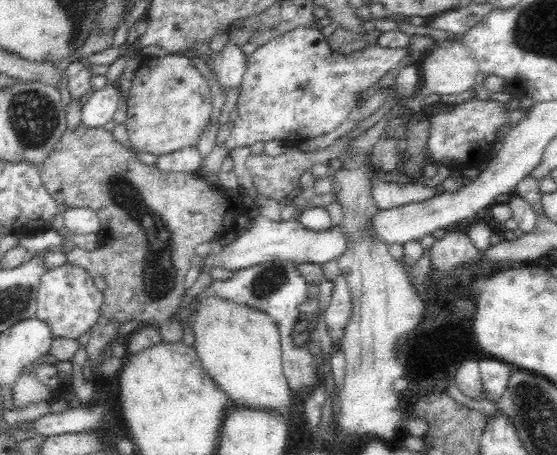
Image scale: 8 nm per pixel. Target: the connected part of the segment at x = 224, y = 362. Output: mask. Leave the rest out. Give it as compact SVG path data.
M217 294L201 297L193 315L194 349L206 373L235 406L282 412L288 419L293 393L282 371L281 335L275 319Z

